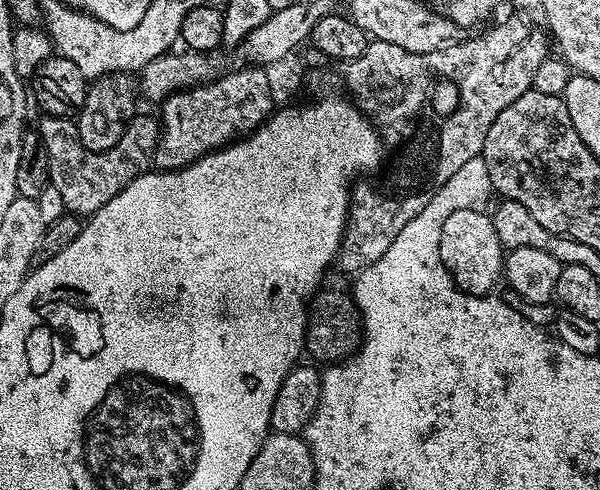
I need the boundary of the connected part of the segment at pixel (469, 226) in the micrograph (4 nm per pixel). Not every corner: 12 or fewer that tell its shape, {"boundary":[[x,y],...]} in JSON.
{"boundary":[[458,209],[440,255],[459,291],[489,296],[505,250],[491,214]]}

